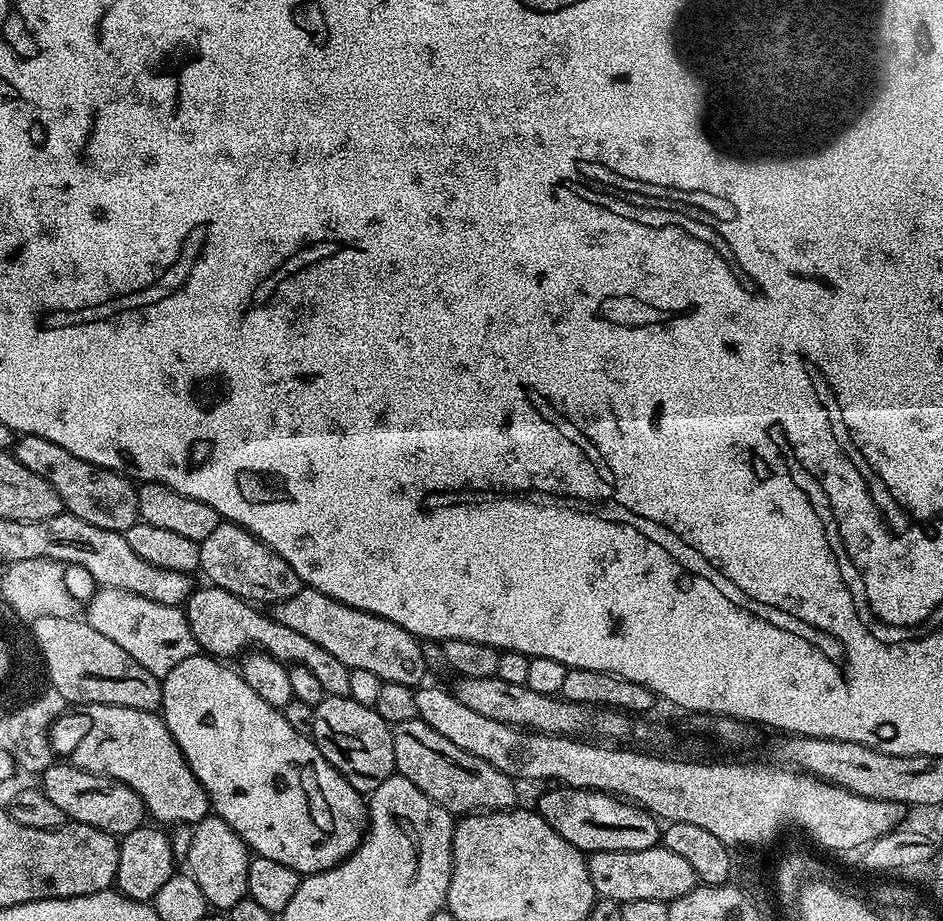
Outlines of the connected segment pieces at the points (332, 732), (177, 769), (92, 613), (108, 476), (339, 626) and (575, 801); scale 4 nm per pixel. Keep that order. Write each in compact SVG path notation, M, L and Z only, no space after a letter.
M325 695L324 700L313 707L310 739L326 762L338 769L346 782L350 782L350 786L361 794L378 790L378 786L396 772L390 725L376 713L375 708L354 702L351 696Z
M89 704L86 712L92 721L80 736L70 756L76 768L109 776L134 790L142 798L144 811L157 825L199 822L209 815L206 790L190 770L178 742L164 724L163 715L113 704Z
M97 587L89 597L86 607L88 624L94 626L98 634L110 638L110 642L118 642L118 646L122 646L122 650L126 650L138 666L146 666L150 674L163 678L167 672L174 670L174 666L178 666L178 662L186 662L186 658L197 655L196 639L183 607L154 602L133 592L102 587Z
M21 435L15 441L14 455L26 470L34 470L34 474L46 478L46 482L58 490L67 515L82 518L82 522L90 522L90 526L102 526L102 530L123 533L140 520L137 485L123 472L86 462L70 454L70 450L62 450L58 442L46 442L46 438L37 436Z
M307 586L301 587L294 598L286 598L286 602L271 605L270 615L281 628L294 630L310 638L310 642L334 654L334 658L338 658L338 662L347 668L370 670L370 674L378 674L378 678L386 684L416 686L423 681L420 679L424 676L426 661L420 649L420 640L386 618L346 606Z
M552 786L534 804L535 811L566 842L581 852L591 854L602 850L646 850L657 847L662 840L662 824L651 812L637 804L629 804L608 792L595 792L567 786Z

